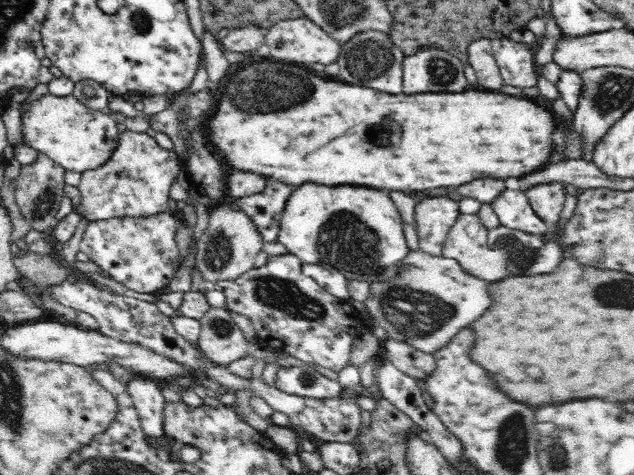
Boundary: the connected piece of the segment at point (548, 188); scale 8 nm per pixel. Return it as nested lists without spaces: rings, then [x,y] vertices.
[[[558,182],[534,185],[525,193],[536,215],[548,225],[554,225],[558,221],[564,207],[565,195],[564,186]]]

